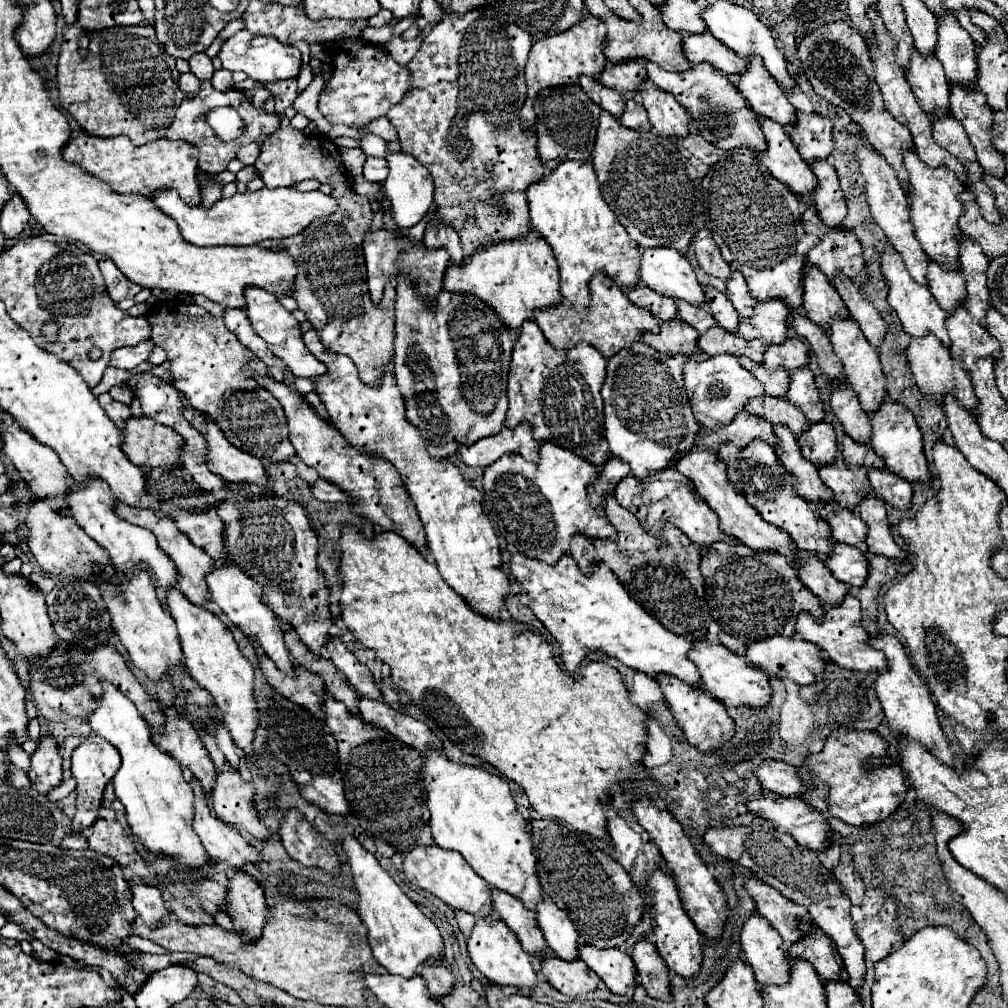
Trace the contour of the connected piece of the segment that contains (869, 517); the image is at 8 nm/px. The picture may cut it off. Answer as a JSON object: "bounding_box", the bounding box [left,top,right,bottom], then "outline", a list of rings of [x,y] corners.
{"bounding_box":[858,496,906,562],"outline":[[[866,496],[862,500],[862,504],[858,506],[858,512],[860,512],[860,518],[868,526],[868,536],[866,536],[868,550],[872,554],[880,554],[880,556],[894,558],[894,560],[902,562],[906,558],[906,552],[894,542],[894,538],[890,534],[884,504],[872,496]]]}

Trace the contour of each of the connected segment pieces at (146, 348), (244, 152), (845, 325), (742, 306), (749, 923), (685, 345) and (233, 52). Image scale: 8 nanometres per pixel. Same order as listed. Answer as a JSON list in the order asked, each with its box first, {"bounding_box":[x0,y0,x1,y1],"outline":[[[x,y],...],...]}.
[{"bounding_box":[110,340,154,370],"outline":[[[152,340],[140,342],[136,348],[118,348],[118,350],[114,350],[114,354],[110,358],[110,366],[132,370],[132,368],[144,364],[150,358],[152,350],[154,350],[154,342]]]},{"bounding_box":[238,144,260,166],"outline":[[[248,144],[248,146],[238,150],[238,160],[244,166],[254,166],[254,162],[258,160],[258,154],[260,154],[260,146],[258,144]]]},{"bounding_box":[830,318,886,414],"outline":[[[848,318],[848,320],[834,320],[830,324],[830,342],[832,342],[832,348],[834,348],[836,356],[840,358],[840,362],[846,368],[848,384],[858,394],[862,410],[866,410],[868,414],[876,412],[880,408],[880,404],[884,402],[884,396],[886,396],[886,376],[884,376],[884,372],[880,368],[878,350],[872,348],[870,342],[866,342],[862,330],[858,328],[858,324],[852,318]]]},{"bounding_box":[726,272,756,318],"outline":[[[740,272],[732,274],[732,278],[728,282],[728,292],[726,294],[728,294],[728,298],[732,300],[734,308],[738,310],[738,314],[742,318],[752,318],[754,316],[756,300],[752,298],[752,294],[750,294],[750,290],[746,286],[746,280],[744,280],[744,276]]]},{"bounding_box":[742,916,790,984],"outline":[[[762,916],[746,920],[742,934],[742,952],[752,966],[758,984],[788,984],[790,982],[790,958],[788,946],[780,934]]]},{"bounding_box":[642,320,708,362],"outline":[[[682,320],[662,322],[660,334],[642,334],[642,342],[650,344],[658,352],[664,352],[668,356],[686,354],[696,362],[702,362],[708,356],[698,348],[698,338],[700,338],[698,330],[694,330]]]},{"bounding_box":[218,30,300,84],"outline":[[[240,30],[232,38],[228,38],[218,52],[218,58],[222,60],[222,68],[230,72],[246,72],[252,80],[268,84],[268,82],[278,82],[278,80],[288,80],[288,78],[298,78],[300,72],[300,50],[280,44],[274,36],[262,36],[262,34],[252,34],[248,30]]]}]

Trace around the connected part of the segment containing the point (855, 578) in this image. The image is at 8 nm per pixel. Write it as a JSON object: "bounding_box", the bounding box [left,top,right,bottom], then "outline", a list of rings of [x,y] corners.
{"bounding_box":[826,544,868,588],"outline":[[[836,544],[826,564],[832,570],[834,578],[838,578],[844,584],[850,584],[852,588],[860,588],[866,582],[868,560],[864,550],[858,550],[856,546]]]}

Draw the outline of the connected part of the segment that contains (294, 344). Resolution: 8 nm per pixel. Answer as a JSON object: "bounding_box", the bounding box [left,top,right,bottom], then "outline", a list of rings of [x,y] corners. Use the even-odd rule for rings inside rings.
{"bounding_box":[246,288,326,378],"outline":[[[246,288],[246,300],[248,300],[248,308],[246,314],[252,322],[254,332],[268,344],[268,348],[272,350],[274,356],[282,358],[284,364],[292,370],[294,376],[298,378],[316,378],[326,374],[326,366],[322,366],[320,360],[316,360],[310,350],[304,346],[302,340],[302,332],[300,332],[300,322],[278,302],[276,296],[272,296],[270,292],[262,290],[262,288]]]}

